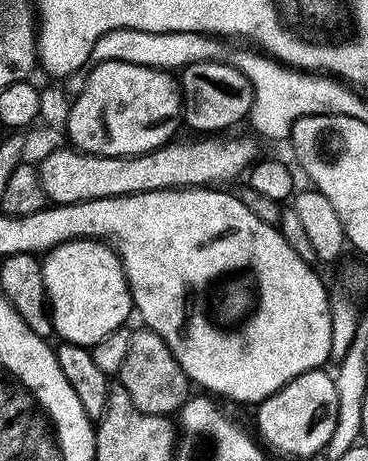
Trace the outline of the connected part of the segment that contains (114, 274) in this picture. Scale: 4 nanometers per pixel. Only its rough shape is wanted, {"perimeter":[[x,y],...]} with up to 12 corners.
{"perimeter":[[64,242],[41,267],[61,342],[92,348],[130,321],[112,246]]}

